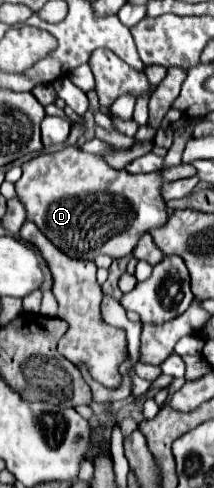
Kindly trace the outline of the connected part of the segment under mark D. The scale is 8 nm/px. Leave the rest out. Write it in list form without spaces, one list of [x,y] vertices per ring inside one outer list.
[[[74,147],[38,155],[24,163],[22,171],[22,177],[16,181],[16,193],[26,205],[28,219],[34,221],[54,245],[58,245],[66,255],[74,259],[94,259],[100,253],[110,257],[126,257],[134,251],[138,239],[144,233],[160,229],[160,225],[166,225],[168,221],[166,203],[160,193],[162,179],[158,173],[132,175],[124,169],[110,167],[102,155],[84,153]]]

